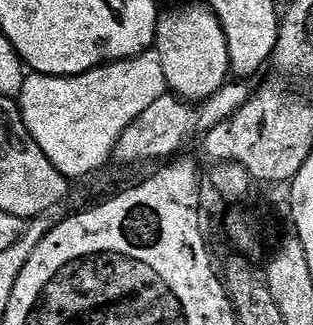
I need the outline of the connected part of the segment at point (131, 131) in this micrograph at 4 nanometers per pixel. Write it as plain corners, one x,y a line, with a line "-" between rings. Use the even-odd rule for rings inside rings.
229,81
218,92
214,92
214,96
210,96
202,103
192,105
171,93
164,94
158,100
154,100
154,104
150,104
150,108
146,108
146,112
142,112
142,116
138,116
138,120
134,120
130,128
126,128
126,132
122,132
116,145
115,161
132,166
135,162
156,162
159,158
168,160
179,155
176,153
187,144
191,134
209,134
214,127
222,124
222,120
234,116
238,108
248,103
250,90
244,86
247,85
243,81

